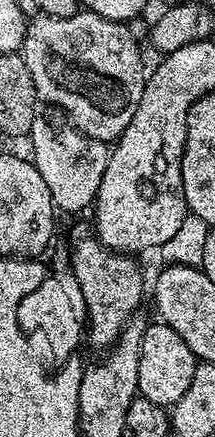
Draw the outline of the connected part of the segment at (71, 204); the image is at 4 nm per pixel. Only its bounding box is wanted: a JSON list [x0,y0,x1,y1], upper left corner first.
[28,116,111,214]

